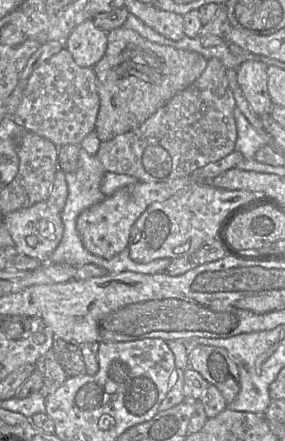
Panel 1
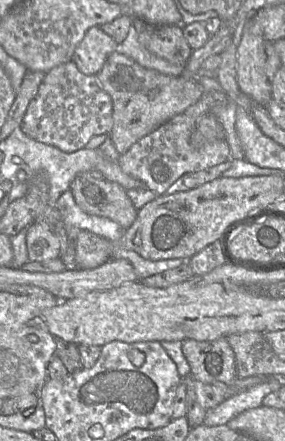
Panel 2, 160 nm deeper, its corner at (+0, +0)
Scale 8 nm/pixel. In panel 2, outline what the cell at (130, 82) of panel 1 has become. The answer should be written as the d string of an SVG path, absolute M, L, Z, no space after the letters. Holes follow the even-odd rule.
M119 50L109 55L96 78L112 100L113 127L109 136L119 154L126 153L141 138L183 113L203 95L195 77L170 76L144 68Z

